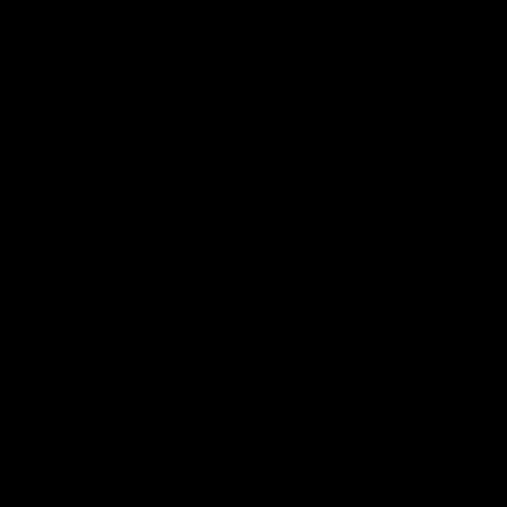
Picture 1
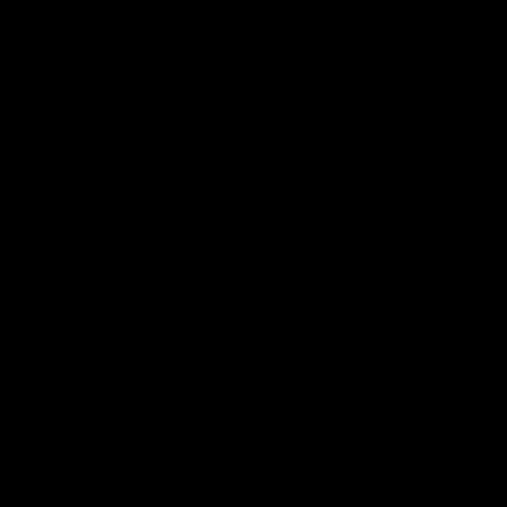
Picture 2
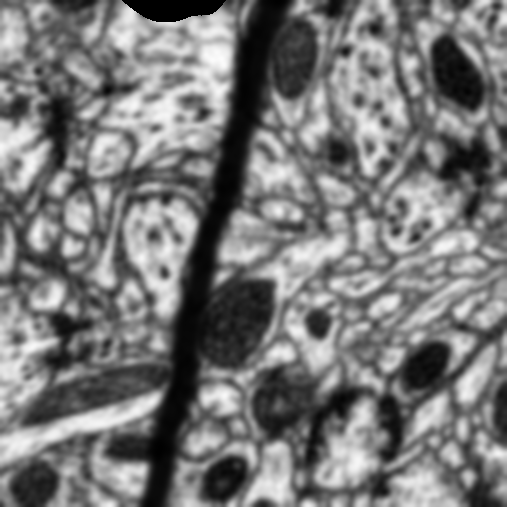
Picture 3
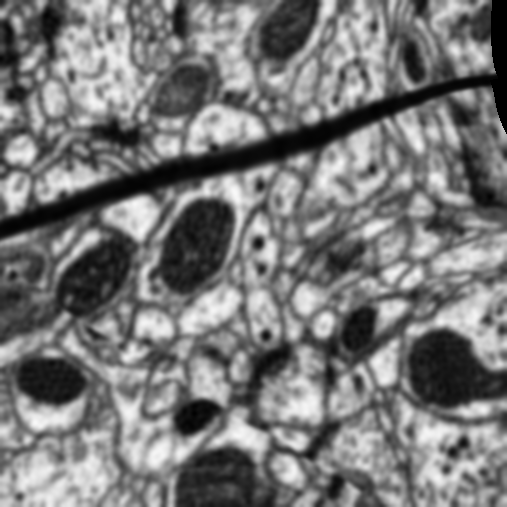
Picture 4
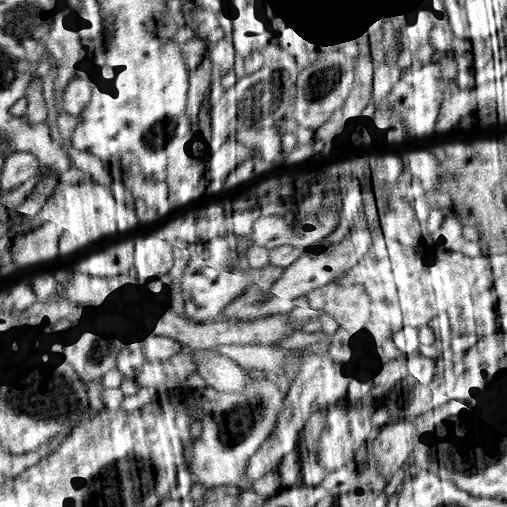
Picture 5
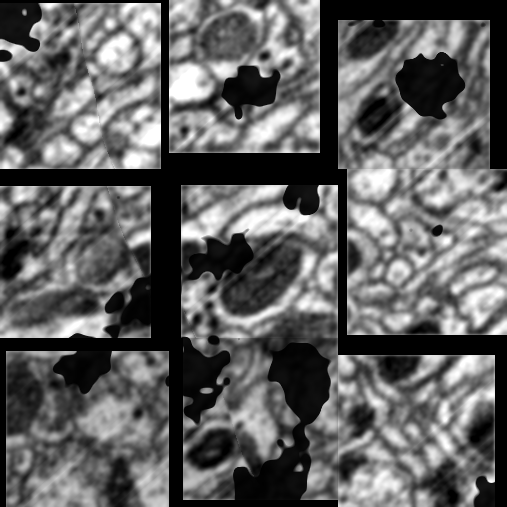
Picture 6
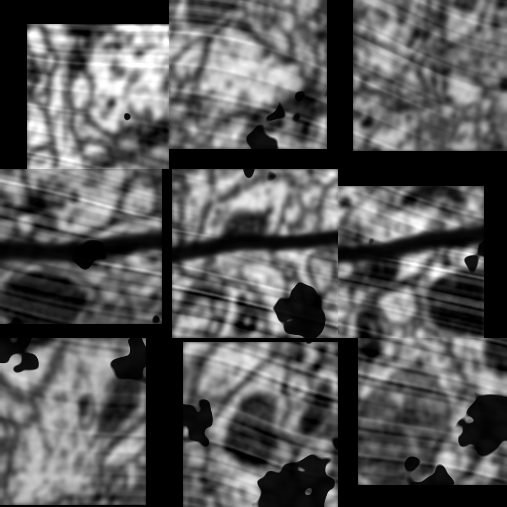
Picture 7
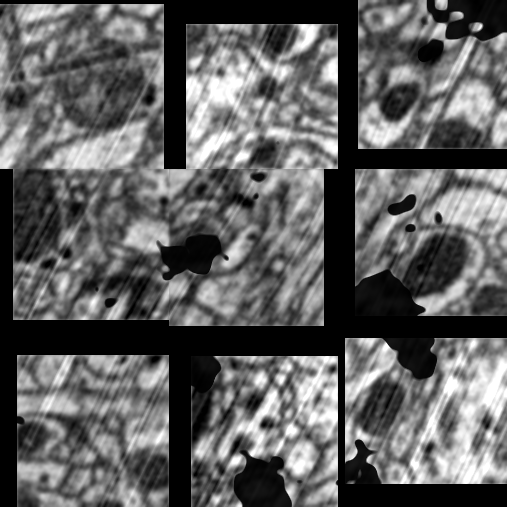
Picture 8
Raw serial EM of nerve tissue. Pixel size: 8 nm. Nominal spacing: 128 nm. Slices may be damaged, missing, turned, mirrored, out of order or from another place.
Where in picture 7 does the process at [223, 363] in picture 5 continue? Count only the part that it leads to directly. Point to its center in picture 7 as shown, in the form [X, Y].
[248, 473]

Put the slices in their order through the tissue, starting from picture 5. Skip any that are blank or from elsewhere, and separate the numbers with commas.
5, 7, 4, 3, 6, 8

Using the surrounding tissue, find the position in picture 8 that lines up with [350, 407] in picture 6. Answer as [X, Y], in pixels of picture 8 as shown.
[246, 81]

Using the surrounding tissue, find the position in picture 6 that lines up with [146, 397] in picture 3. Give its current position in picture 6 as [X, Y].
[77, 328]

